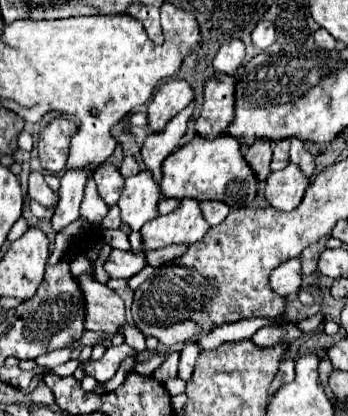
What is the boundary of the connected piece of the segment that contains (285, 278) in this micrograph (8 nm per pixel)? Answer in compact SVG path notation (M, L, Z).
M294 257L276 267L270 275L270 285L278 295L292 295L300 291L300 281L302 281L302 259Z

